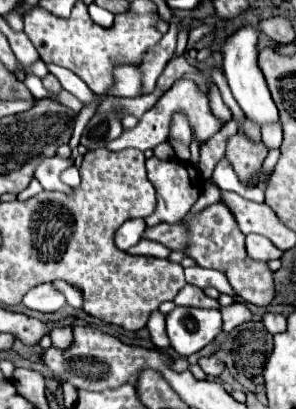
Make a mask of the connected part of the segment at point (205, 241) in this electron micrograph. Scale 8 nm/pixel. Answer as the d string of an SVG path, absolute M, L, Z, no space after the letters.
M215 203L207 209L203 209L197 217L193 217L185 225L179 221L173 225L161 223L157 227L147 227L143 237L151 239L151 241L159 241L159 243L167 245L171 251L185 249L185 253L189 257L193 257L197 261L197 265L225 273L225 277L229 279L235 293L247 303L269 305L275 295L273 273L267 269L265 261L253 261L247 257L245 235L237 229L237 223L233 221L233 215L229 213L229 209L225 209L225 205L221 205L221 203Z

